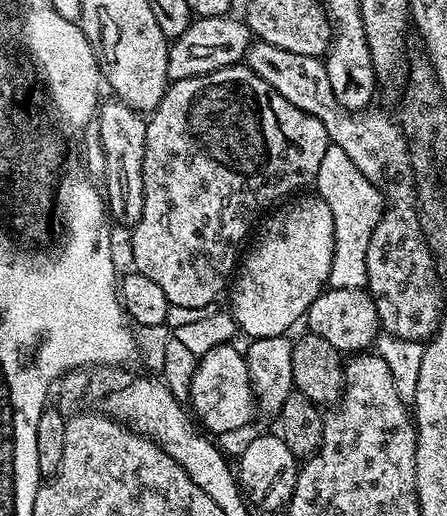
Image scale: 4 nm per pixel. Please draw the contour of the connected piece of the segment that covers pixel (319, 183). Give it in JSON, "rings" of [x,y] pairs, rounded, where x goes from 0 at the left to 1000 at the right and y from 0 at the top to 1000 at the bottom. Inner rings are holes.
{"rings":[[[736,285],[734,297],[720,306],[720,322],[711,322],[711,337],[702,351],[702,364],[725,386],[729,399],[738,399],[738,415],[747,415],[747,500],[738,516],[734,550],[747,558],[801,558],[821,552],[819,484],[828,477],[828,461],[859,421],[864,409],[861,374],[843,366],[803,335],[783,306],[756,285]]]}

